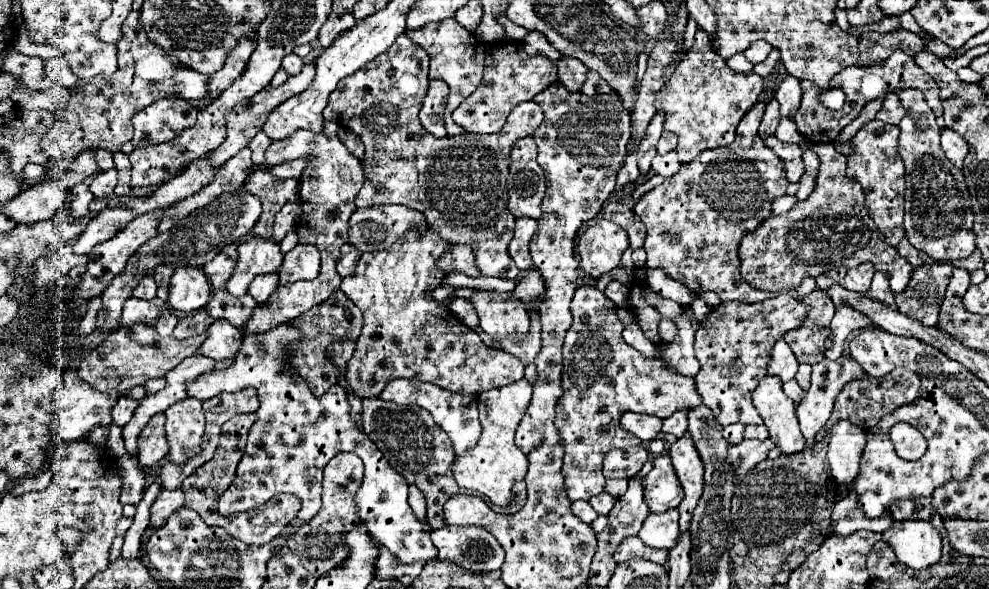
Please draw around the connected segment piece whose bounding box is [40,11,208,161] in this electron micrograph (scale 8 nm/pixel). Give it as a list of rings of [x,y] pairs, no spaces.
[[[130,11],[120,31],[122,37],[116,41],[118,71],[108,77],[98,75],[92,79],[80,79],[74,89],[70,89],[66,111],[56,117],[54,129],[48,131],[40,143],[50,159],[74,159],[78,153],[90,149],[92,145],[102,145],[104,149],[116,153],[122,143],[132,139],[134,127],[130,119],[138,111],[166,97],[182,97],[188,101],[204,97],[208,75],[200,75],[182,67],[174,55],[168,55],[164,49],[160,49],[160,45],[148,41],[144,29],[138,25],[136,11]]]

